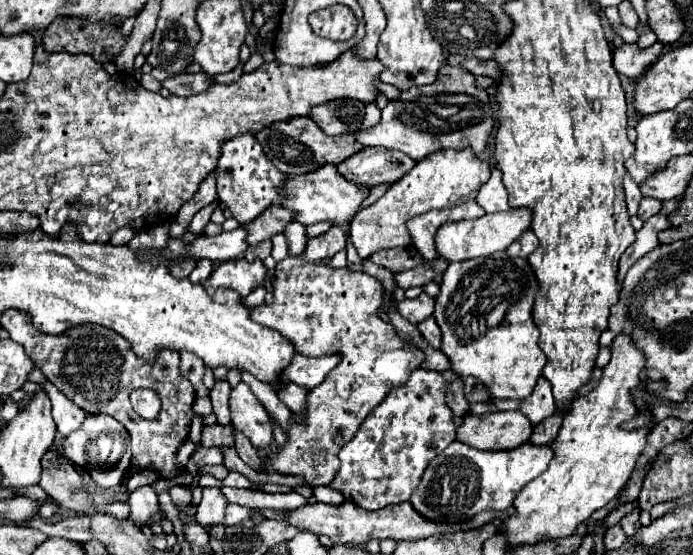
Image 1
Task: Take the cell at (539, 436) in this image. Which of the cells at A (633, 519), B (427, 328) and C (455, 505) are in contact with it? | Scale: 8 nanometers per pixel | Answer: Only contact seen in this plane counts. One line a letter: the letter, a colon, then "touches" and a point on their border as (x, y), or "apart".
A: apart
B: apart
C: touches (537, 444)

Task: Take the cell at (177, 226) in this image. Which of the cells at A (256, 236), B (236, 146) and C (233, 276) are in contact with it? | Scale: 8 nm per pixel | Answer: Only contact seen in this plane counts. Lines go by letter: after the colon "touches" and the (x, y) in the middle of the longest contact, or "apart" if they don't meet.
A: apart
B: touches (215, 183)
C: apart

